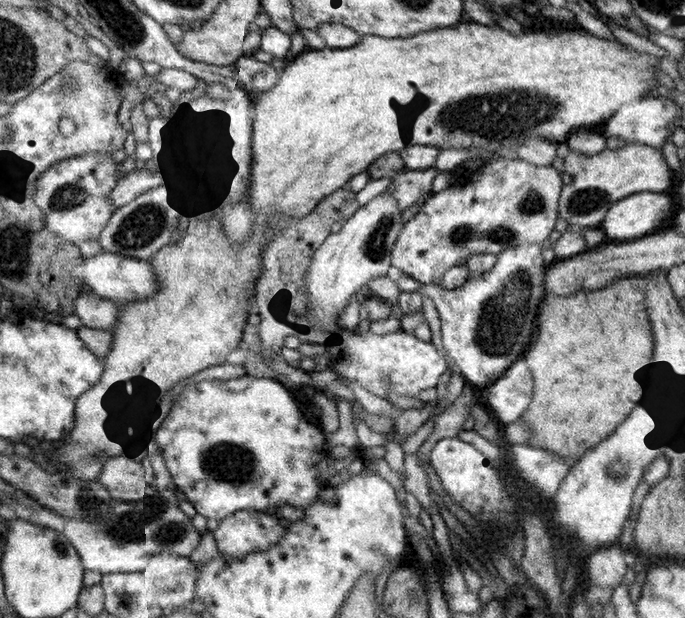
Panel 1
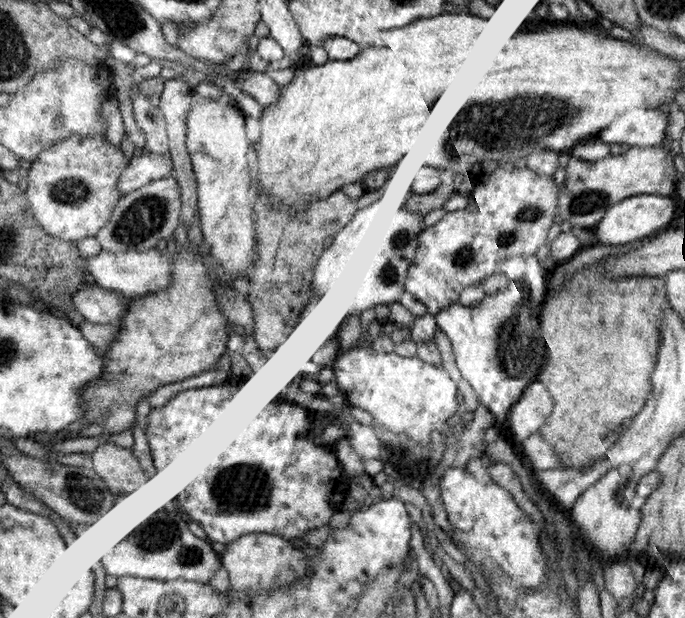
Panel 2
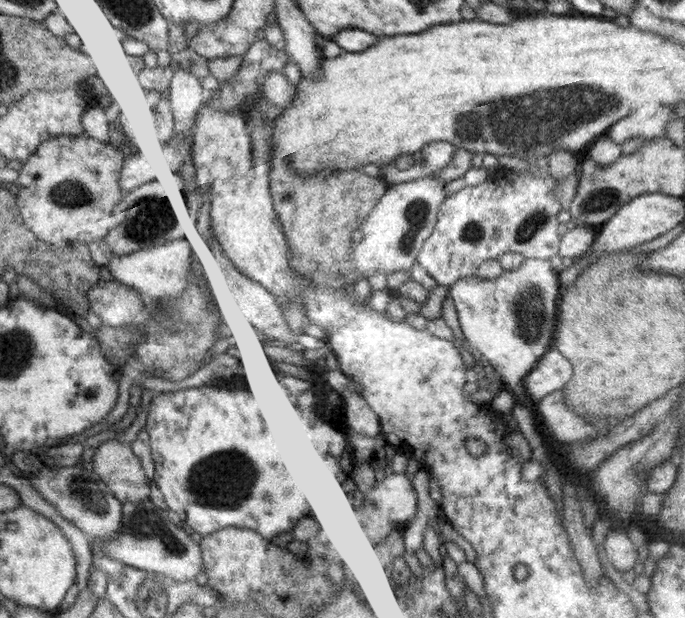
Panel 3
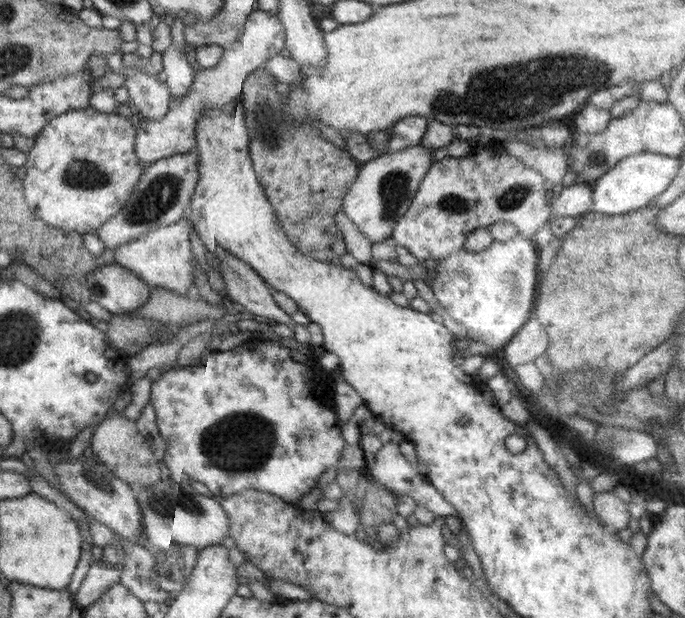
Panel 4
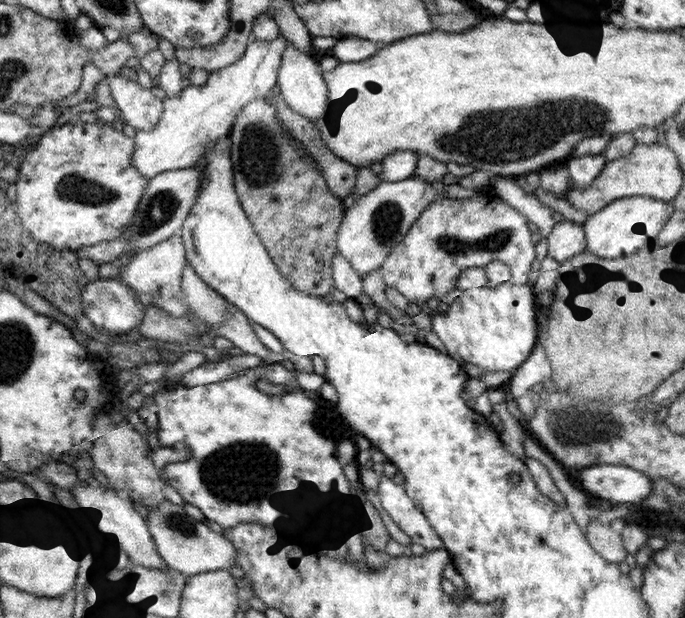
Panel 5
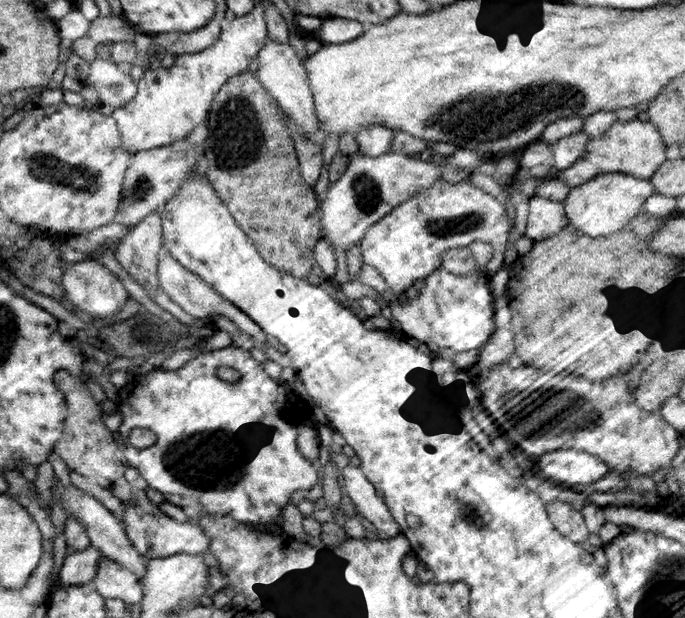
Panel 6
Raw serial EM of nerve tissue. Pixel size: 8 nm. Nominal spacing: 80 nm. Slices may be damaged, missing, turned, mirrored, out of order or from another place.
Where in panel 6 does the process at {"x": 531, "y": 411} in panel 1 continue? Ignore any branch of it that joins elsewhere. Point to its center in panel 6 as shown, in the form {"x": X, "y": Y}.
{"x": 589, "y": 306}

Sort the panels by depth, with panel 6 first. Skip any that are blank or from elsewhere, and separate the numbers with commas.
6, 5, 4, 3, 2, 1

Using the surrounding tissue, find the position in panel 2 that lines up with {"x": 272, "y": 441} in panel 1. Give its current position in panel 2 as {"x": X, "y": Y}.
{"x": 285, "y": 465}

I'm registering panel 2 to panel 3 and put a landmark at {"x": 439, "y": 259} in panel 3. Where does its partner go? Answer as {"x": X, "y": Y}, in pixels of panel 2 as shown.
{"x": 427, "y": 285}

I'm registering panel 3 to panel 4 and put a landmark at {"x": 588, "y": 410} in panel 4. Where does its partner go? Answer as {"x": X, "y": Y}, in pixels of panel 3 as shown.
{"x": 611, "y": 436}

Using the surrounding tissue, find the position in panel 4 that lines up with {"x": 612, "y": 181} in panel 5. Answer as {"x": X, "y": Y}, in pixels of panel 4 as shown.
{"x": 621, "y": 137}

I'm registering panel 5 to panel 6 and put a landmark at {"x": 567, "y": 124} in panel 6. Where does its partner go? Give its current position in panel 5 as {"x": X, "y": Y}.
{"x": 590, "y": 144}

